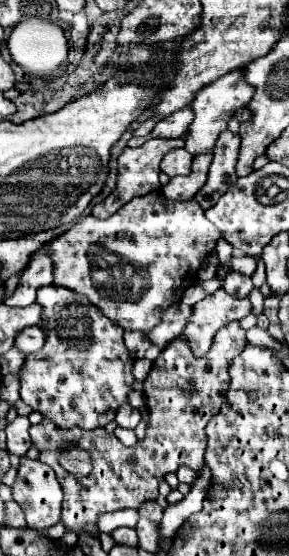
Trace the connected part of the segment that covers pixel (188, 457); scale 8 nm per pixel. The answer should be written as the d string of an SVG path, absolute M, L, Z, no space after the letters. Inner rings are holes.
M233 322L215 334L213 346L205 358L195 358L189 344L183 338L175 338L153 362L153 368L143 382L143 392L147 400L149 426L147 434L135 448L123 446L113 434L105 430L59 430L53 422L43 420L37 426L31 426L33 444L39 448L39 460L49 464L55 470L55 476L63 488L63 514L61 522L65 530L89 534L99 538L97 520L103 512L115 512L125 508L139 508L147 500L157 498L157 486L167 474L175 474L179 466L189 466L199 472L205 466L203 454L207 444L205 426L219 412L229 390L229 366L231 360L243 352L247 346L245 330L239 322ZM55 444L73 444L89 452L93 460L93 472L89 476L73 476L61 472L57 462L59 452L53 450Z

